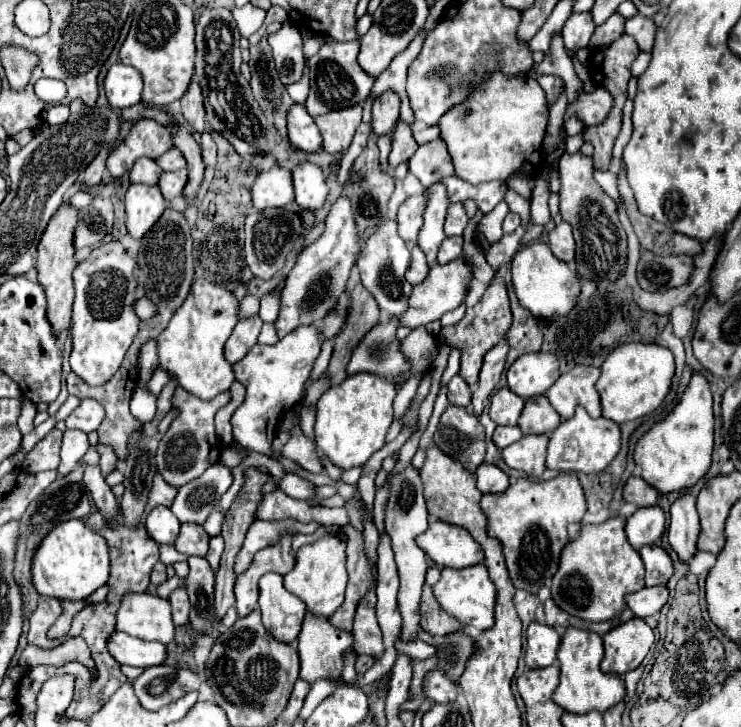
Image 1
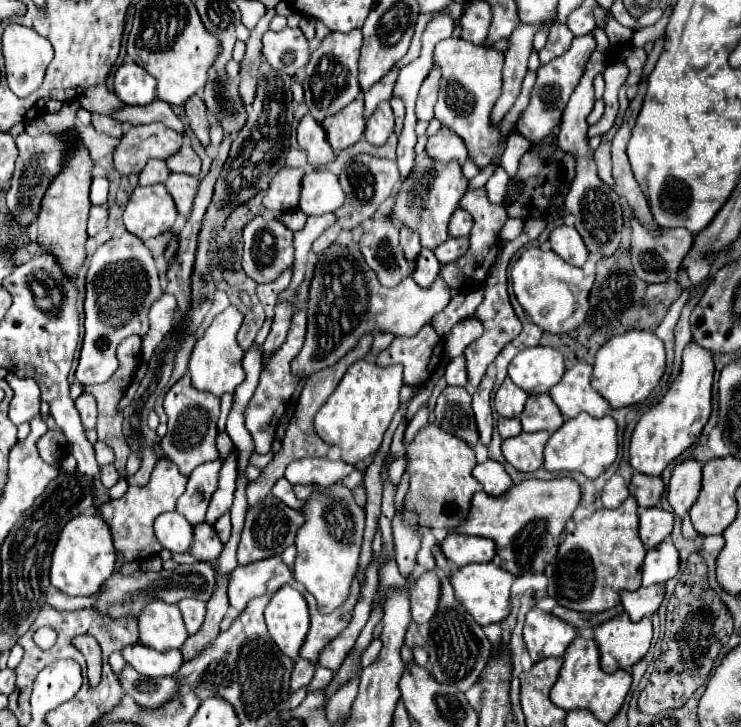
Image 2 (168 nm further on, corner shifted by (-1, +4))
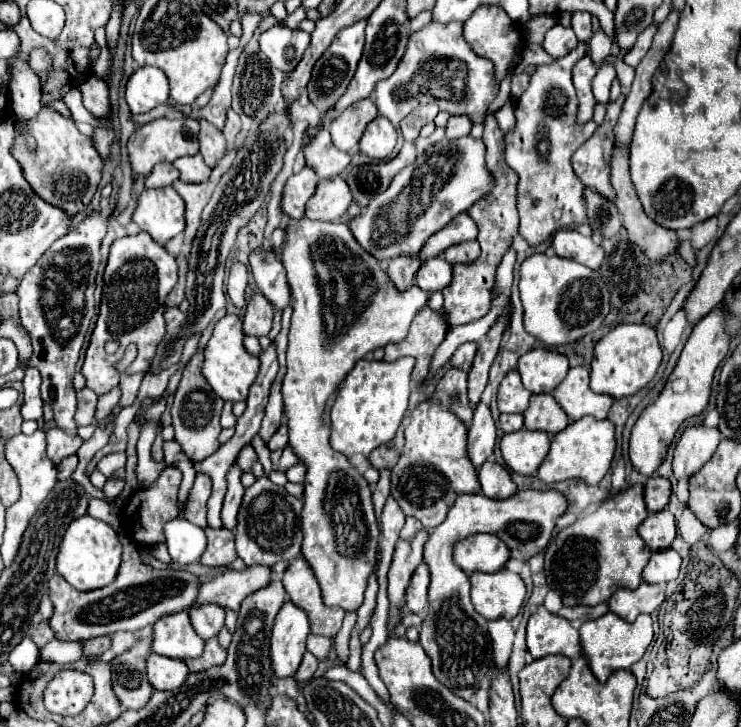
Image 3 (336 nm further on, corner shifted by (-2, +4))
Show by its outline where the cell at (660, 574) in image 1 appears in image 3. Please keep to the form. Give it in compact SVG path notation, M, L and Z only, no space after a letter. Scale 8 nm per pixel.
M672 548L656 550L656 552L652 552L650 562L646 564L646 568L642 572L642 580L650 582L650 584L672 582L678 578L680 562L682 562L682 558Z

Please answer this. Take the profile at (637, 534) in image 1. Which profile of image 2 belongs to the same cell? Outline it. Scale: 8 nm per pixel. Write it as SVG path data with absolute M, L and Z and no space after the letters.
M653 506L639 512L639 536L643 546L655 548L659 542L663 542L673 530L673 514Z

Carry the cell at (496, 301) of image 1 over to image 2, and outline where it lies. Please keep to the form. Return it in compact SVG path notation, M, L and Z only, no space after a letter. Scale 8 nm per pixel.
M527 218L525 220L525 228L521 232L519 238L511 240L511 242L505 242L491 272L487 274L485 278L485 300L481 302L481 306L477 308L477 312L473 314L473 318L477 318L481 324L483 324L483 336L479 336L475 342L471 342L467 348L465 348L465 360L467 360L467 374L469 374L469 386L471 388L477 388L481 378L485 376L485 370L487 366L495 360L495 356L503 350L505 344L509 344L519 332L521 332L521 322L519 318L515 316L513 312L513 306L509 302L509 294L507 294L507 266L509 266L509 260L511 256L521 248L521 246L527 246L531 244L533 240L539 238L539 234L545 230L547 222L543 218Z

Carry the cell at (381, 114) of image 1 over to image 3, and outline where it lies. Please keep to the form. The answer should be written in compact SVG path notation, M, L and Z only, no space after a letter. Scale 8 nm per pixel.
M378 116L368 124L358 148L360 152L364 152L374 160L386 160L392 154L394 146L396 146L396 128L390 124L388 118Z

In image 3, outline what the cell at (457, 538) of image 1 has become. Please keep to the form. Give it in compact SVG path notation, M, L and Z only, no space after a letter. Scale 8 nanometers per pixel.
M472 534L454 546L454 562L466 572L498 572L506 566L510 548L494 534Z

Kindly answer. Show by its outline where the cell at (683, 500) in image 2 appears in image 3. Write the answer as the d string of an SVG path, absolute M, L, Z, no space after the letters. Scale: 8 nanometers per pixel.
M704 424L686 426L680 436L680 442L674 450L674 474L676 478L690 478L698 472L714 454L722 436L718 428L708 428Z

